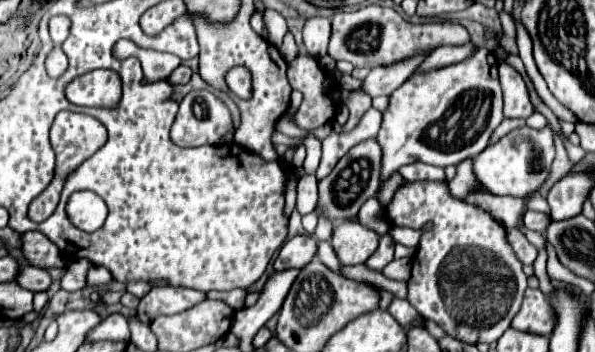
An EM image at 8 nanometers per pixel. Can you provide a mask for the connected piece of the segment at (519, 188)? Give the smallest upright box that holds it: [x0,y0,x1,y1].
[474,127,554,197]

